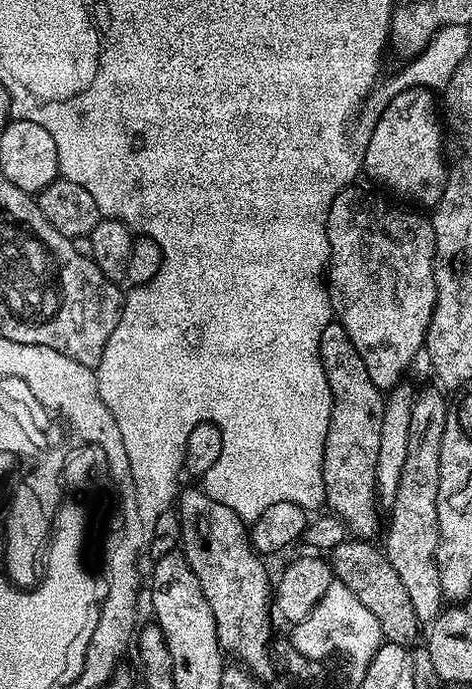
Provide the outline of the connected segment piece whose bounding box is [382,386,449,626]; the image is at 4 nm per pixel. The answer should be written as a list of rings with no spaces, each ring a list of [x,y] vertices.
[[[439,387],[428,388],[412,402],[410,414],[410,442],[406,449],[406,462],[402,465],[402,478],[398,478],[398,494],[390,506],[392,518],[387,519],[383,533],[382,551],[394,566],[402,586],[414,605],[414,614],[421,625],[427,626],[436,619],[444,595],[442,582],[438,582],[438,466],[442,454],[442,430],[446,430],[449,401]]]

